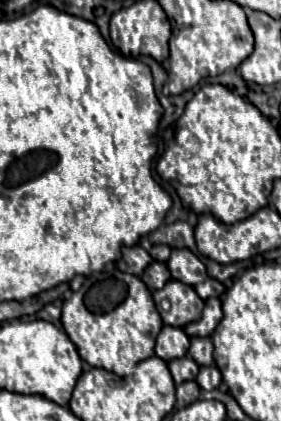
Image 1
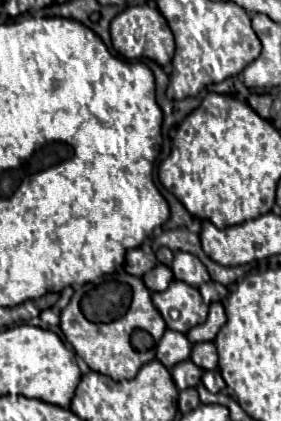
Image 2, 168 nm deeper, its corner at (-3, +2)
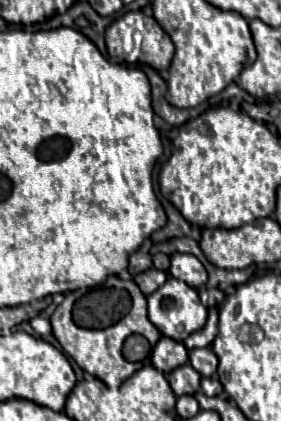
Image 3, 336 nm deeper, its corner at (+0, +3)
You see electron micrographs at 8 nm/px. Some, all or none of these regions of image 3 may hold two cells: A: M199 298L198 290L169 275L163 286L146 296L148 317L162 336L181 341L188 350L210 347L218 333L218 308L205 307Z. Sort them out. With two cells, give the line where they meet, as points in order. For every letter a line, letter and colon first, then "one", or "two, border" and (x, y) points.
A: two, border (208, 308), (206, 321), (201, 328), (191, 332), (181, 341)

